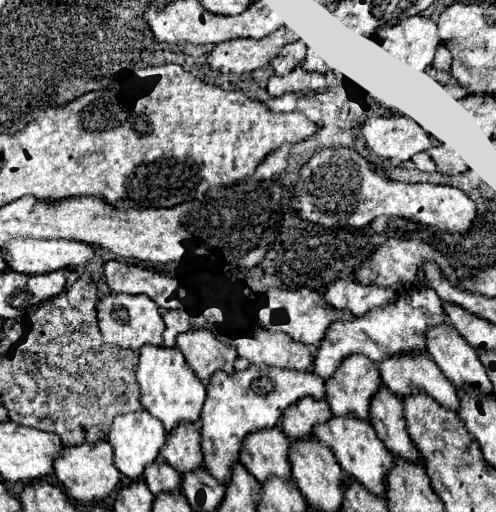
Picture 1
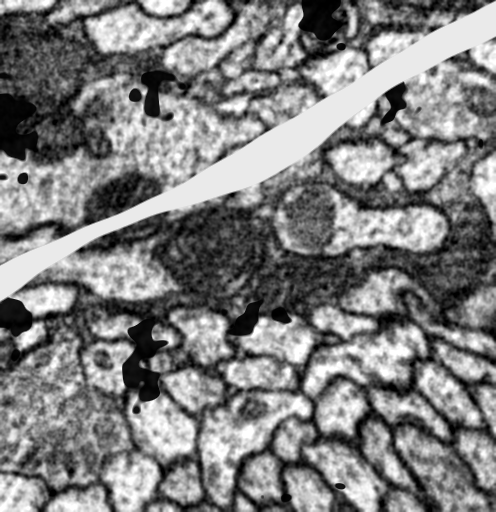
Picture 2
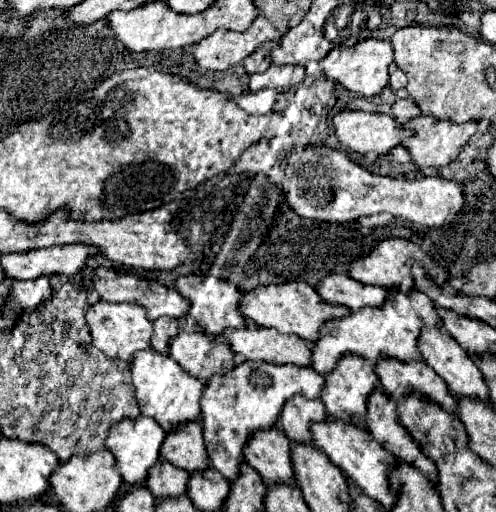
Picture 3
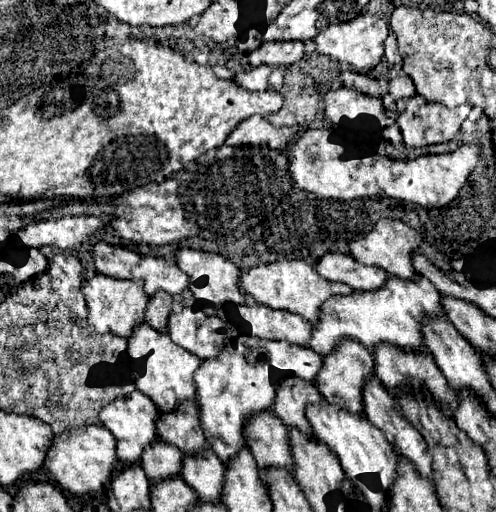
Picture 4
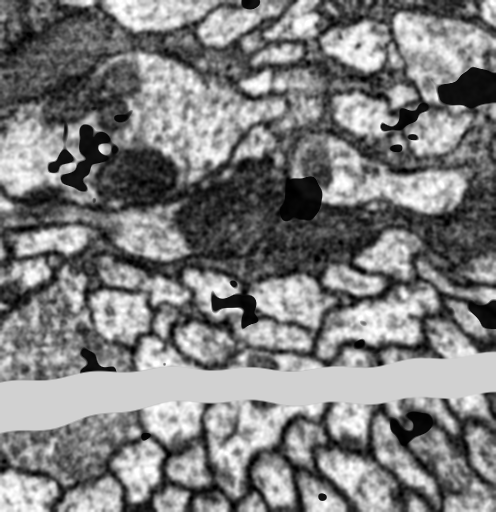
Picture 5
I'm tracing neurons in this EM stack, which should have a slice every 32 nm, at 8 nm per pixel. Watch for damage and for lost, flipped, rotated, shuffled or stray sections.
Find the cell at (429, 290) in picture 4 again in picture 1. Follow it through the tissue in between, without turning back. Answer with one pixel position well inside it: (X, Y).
(401, 328)

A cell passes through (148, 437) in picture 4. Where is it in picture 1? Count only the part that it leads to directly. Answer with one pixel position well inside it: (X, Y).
(136, 441)

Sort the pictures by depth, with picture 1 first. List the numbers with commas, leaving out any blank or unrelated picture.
1, 2, 3, 5, 4

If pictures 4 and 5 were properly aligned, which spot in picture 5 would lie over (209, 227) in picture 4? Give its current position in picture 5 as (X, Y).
(215, 248)

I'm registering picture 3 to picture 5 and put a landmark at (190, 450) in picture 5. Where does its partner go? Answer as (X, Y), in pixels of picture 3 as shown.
(189, 434)

